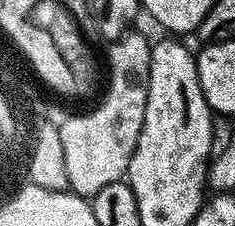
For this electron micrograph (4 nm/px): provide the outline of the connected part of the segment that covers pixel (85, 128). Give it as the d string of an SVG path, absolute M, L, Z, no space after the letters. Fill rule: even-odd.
M128 30L108 43L111 45L107 48L107 93L104 94L103 101L92 112L87 112L84 116L75 112L57 124L61 150L64 151L65 174L69 174L66 187L76 196L93 197L97 194L97 190L101 190L101 186L109 186L109 182L117 182L127 175L127 167L143 125L147 101L147 66L151 61L149 40L135 31Z

